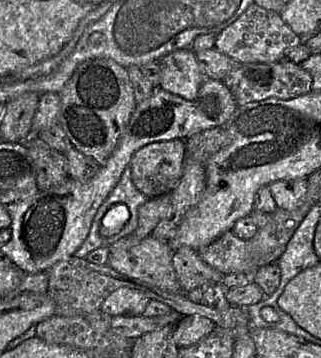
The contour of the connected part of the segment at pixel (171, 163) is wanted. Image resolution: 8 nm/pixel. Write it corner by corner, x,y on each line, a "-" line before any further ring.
182,139
148,144
130,160
134,186
148,198
170,193
184,170
185,142

